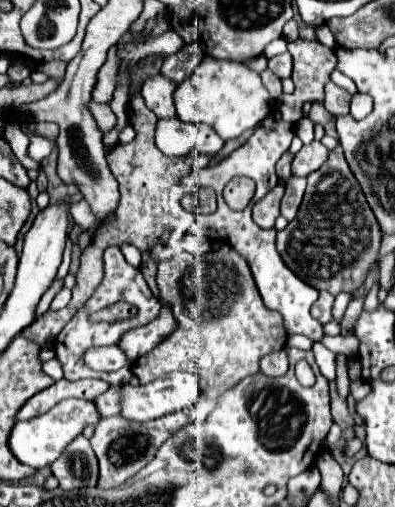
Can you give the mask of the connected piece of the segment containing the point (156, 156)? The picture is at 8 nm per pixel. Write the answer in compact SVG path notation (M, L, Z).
M134 94L134 98L130 100L130 110L128 110L128 118L130 124L136 130L136 140L130 144L118 144L112 148L112 152L108 152L108 166L110 172L114 174L114 178L120 184L120 202L116 206L116 210L112 212L112 216L100 226L100 230L94 234L92 244L82 252L80 258L80 268L76 274L76 286L72 290L72 300L66 308L54 312L48 310L46 314L38 316L28 328L24 328L24 332L20 332L20 336L24 336L26 340L34 342L40 348L50 348L54 344L56 334L66 326L66 322L84 306L84 302L92 296L92 292L98 288L102 276L104 276L104 266L102 266L102 254L108 246L122 246L124 242L130 242L134 246L138 246L140 250L150 250L156 244L164 242L164 232L168 228L168 190L170 186L186 176L192 168L194 158L192 156L182 156L182 158L170 158L164 156L156 144L154 144L154 132L156 132L156 124L158 118L146 108L144 100L140 94Z

